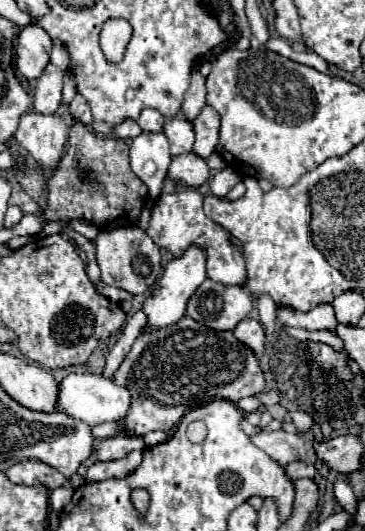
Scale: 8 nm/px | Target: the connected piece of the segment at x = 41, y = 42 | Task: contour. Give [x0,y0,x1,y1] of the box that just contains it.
[17,23,51,79]

